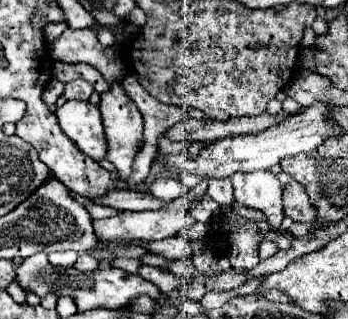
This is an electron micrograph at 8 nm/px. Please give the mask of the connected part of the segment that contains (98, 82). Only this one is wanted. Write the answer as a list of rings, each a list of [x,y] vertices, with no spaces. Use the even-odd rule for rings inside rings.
[[[54,62],[52,70],[54,70],[54,78],[60,80],[62,84],[72,82],[76,78],[84,78],[86,82],[90,82],[94,86],[94,90],[98,94],[108,90],[108,82],[104,80],[104,76],[96,68],[92,68],[88,64],[62,64],[62,62]]]

